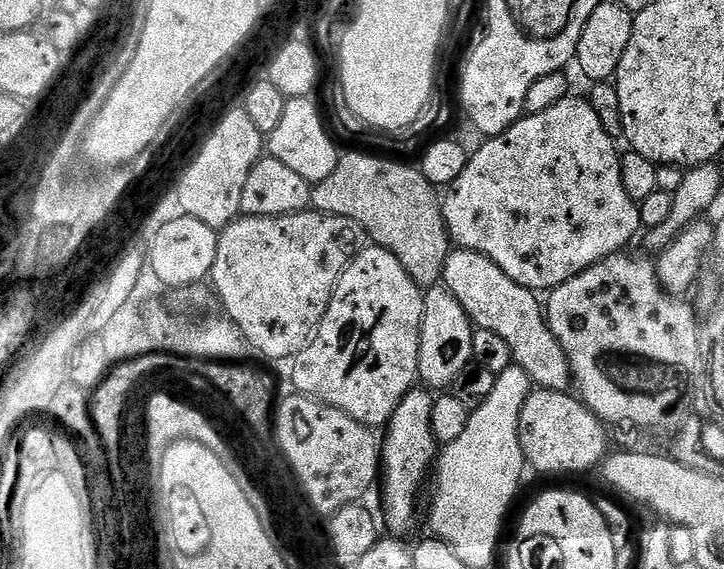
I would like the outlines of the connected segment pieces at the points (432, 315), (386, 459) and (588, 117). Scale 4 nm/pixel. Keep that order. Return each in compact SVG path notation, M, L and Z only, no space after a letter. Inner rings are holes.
M437 286L424 292L424 313L422 314L422 330L420 331L418 366L420 367L419 379L429 389L451 389L458 374L462 374L462 370L467 364L473 363L473 331L474 325L466 314L466 310L462 310L460 303L450 295L447 288Z
M417 386L402 398L398 410L388 419L386 431L382 436L382 484L384 480L384 520L393 537L407 537L407 532L416 524L416 507L420 504L420 491L424 483L429 483L434 461L438 456L438 445L432 433L432 401L433 393L427 387Z
M570 94L562 102L550 106L550 110L542 110L542 114L533 116L525 115L523 118L510 125L502 135L493 136L483 141L477 152L473 151L468 157L466 170L458 174L458 178L443 193L442 207L444 221L448 227L448 234L453 245L461 248L469 248L472 252L481 252L490 262L494 262L518 286L526 286L533 290L551 290L562 286L570 278L582 274L590 266L602 262L606 257L613 256L616 252L623 252L628 244L636 236L636 231L641 231L640 209L637 201L631 200L622 186L622 174L620 173L621 153L616 152L617 141L598 122L598 114L594 114L594 106L587 100L579 100L576 94Z

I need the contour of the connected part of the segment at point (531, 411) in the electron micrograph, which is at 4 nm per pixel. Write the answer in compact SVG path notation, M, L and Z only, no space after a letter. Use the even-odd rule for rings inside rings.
M541 388L534 390L526 398L526 402L522 406L520 411L520 445L524 451L524 458L529 469L532 468L536 472L541 472L544 476L568 476L571 472L588 472L591 468L599 469L603 465L606 457L609 455L610 447L608 448L608 432L609 429L606 427L604 421L599 420L591 410L589 410L579 398L575 395L569 394L568 392L552 392L548 388Z

